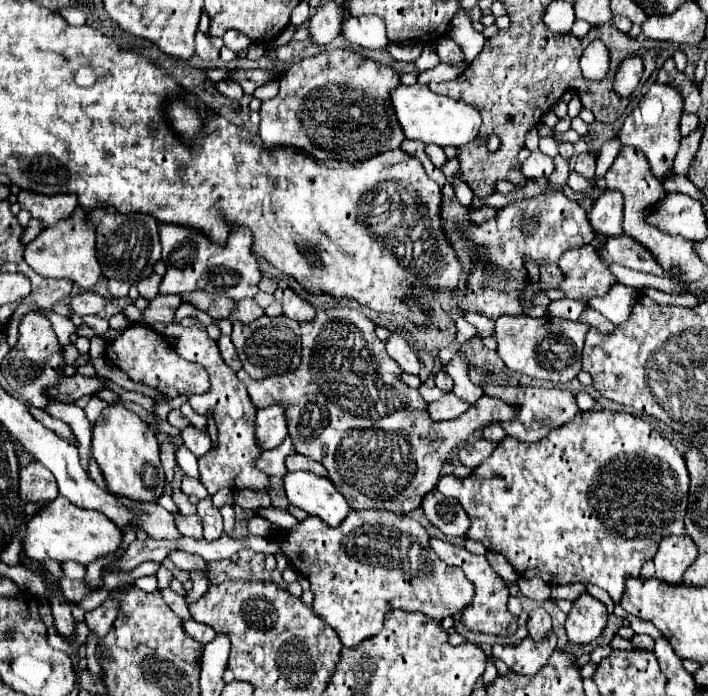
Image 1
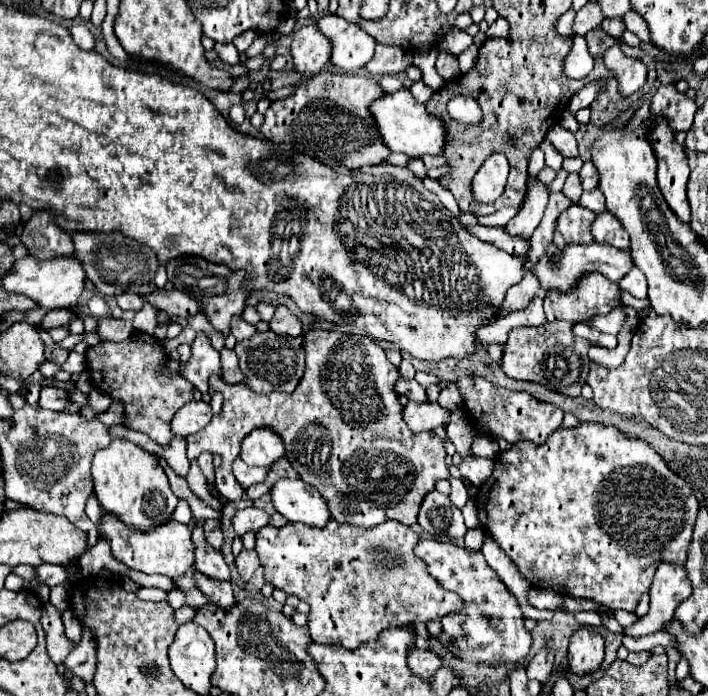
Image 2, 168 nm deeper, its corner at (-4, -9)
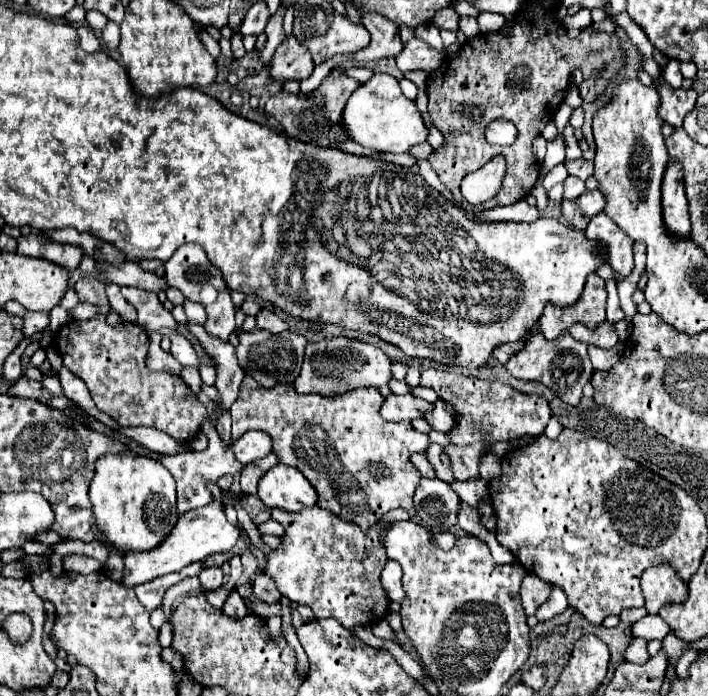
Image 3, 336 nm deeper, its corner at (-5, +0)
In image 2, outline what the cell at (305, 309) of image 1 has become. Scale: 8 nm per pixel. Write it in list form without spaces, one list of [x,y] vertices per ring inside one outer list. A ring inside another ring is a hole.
[[[278,306],[274,318],[270,320],[270,330],[274,330],[276,334],[302,336],[302,322],[286,306]]]

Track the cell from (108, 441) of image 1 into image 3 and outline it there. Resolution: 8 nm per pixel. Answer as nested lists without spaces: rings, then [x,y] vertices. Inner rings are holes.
[[[109,453],[97,459],[89,499],[103,543],[123,553],[151,551],[165,541],[177,523],[175,485],[171,473],[155,459],[129,453]]]

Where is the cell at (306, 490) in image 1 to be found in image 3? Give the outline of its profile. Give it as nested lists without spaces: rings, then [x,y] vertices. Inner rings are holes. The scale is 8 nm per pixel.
[[[281,463],[261,477],[257,485],[257,495],[271,509],[281,507],[289,511],[299,511],[317,505],[317,493],[313,485],[305,481],[303,473]]]

